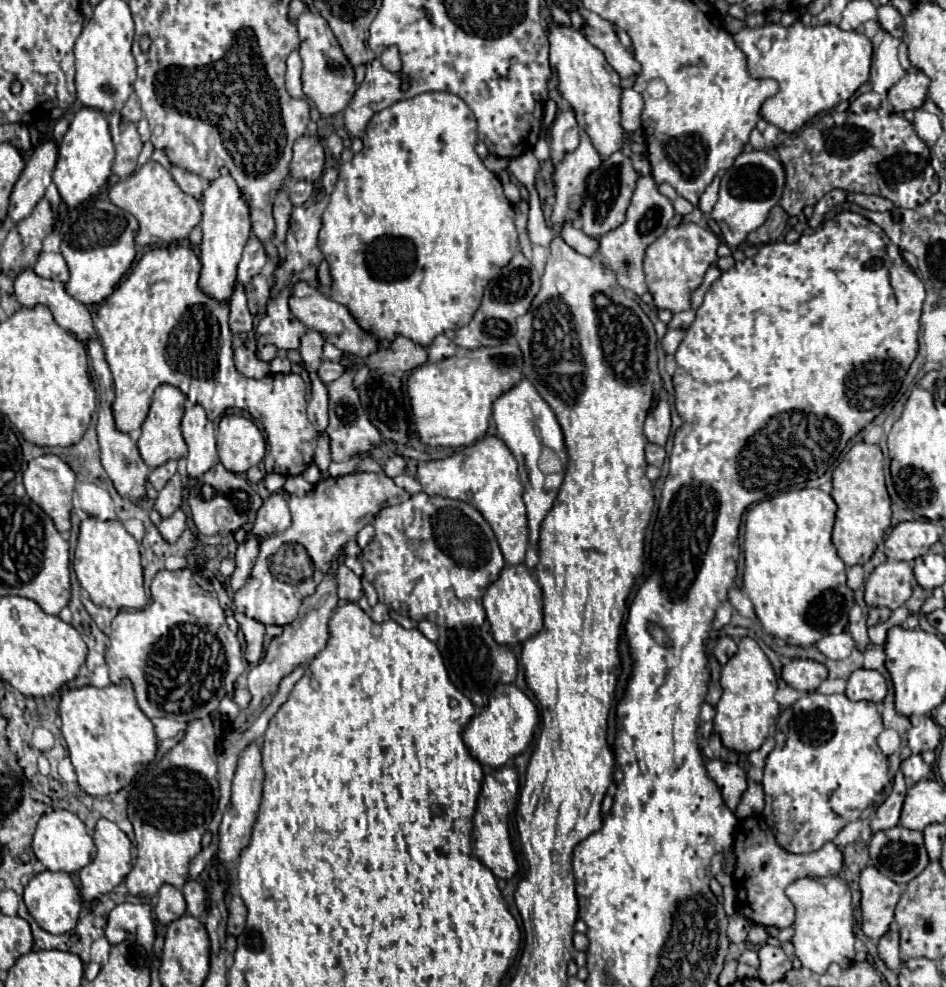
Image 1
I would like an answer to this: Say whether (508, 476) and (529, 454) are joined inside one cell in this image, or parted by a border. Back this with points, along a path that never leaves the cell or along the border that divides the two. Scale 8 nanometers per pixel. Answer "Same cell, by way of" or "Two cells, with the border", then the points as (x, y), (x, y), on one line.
Two cells, with the border (494, 433), (506, 444), (517, 460), (517, 463), (521, 465)

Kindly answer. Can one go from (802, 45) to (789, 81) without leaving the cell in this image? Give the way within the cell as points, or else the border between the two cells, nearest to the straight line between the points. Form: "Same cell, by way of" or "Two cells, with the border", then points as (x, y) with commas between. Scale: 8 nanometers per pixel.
Same cell, by way of (793, 63)

